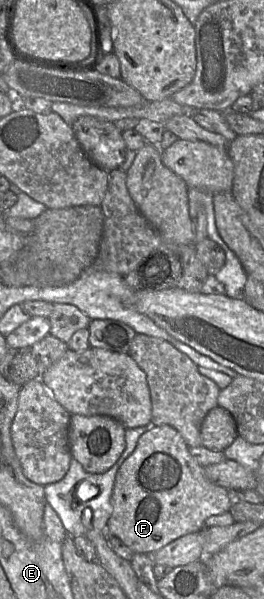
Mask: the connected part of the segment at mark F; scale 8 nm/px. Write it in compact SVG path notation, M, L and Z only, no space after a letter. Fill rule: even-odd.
M170 425L154 426L138 439L136 448L118 470L114 482L111 502L113 511L106 531L121 539L134 553L153 554L170 542L205 527L205 520L230 511L234 494L210 481L199 464L190 454L190 447L181 434Z

